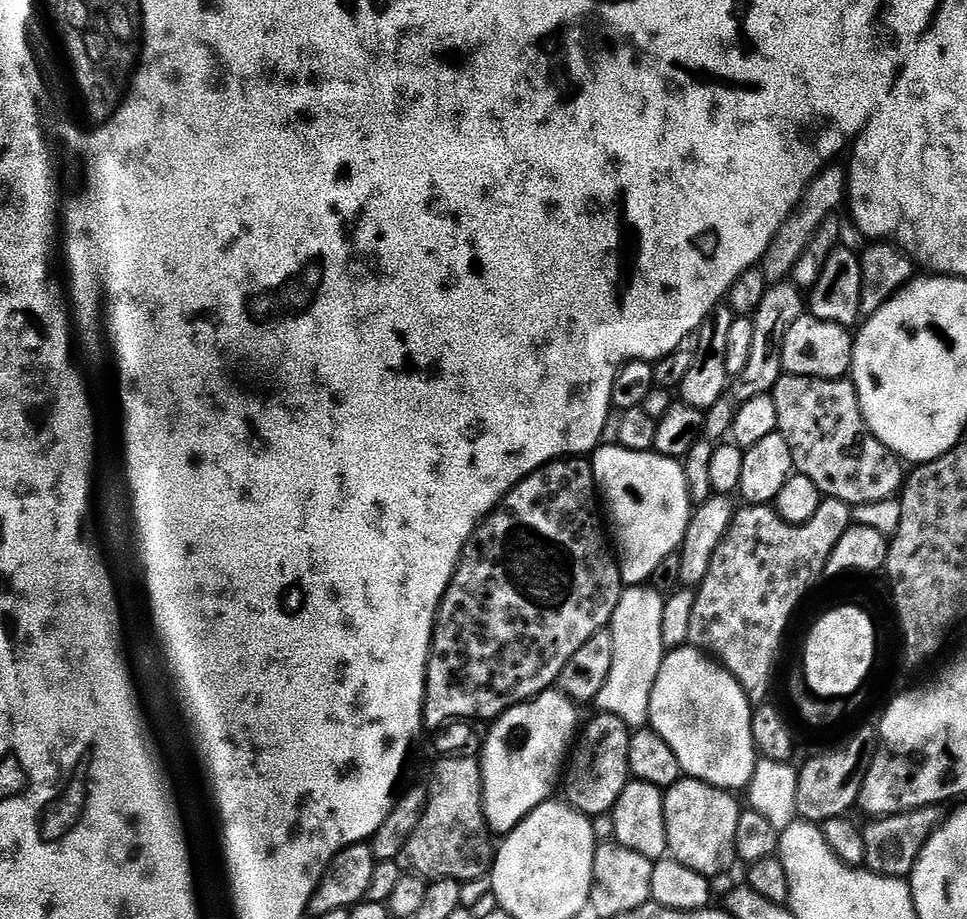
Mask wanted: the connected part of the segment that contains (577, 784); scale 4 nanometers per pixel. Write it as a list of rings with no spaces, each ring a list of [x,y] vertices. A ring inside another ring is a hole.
[[[596,714],[589,722],[588,729],[586,728],[587,724],[579,737],[578,747],[566,772],[566,780],[568,776],[566,800],[576,811],[584,813],[589,818],[607,817],[622,798],[622,792],[630,782],[629,748],[632,745],[630,728],[617,716],[607,714]]]

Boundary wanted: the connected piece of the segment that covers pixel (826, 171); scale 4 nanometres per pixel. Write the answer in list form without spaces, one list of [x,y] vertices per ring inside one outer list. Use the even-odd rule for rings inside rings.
[[[825,167],[809,184],[807,192],[810,193],[810,198],[803,200],[810,202],[810,206],[802,206],[802,210],[795,211],[797,214],[802,214],[802,218],[789,216],[788,221],[780,227],[778,234],[772,239],[772,244],[766,250],[762,261],[762,271],[769,285],[775,286],[791,277],[798,258],[802,258],[802,254],[810,246],[812,239],[827,225],[824,223],[827,222],[828,216],[834,215],[845,203],[848,195],[848,173],[844,168],[832,167]]]

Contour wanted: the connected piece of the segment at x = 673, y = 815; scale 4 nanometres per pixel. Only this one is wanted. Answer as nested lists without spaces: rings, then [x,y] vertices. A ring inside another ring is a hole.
[[[681,778],[671,784],[664,792],[664,817],[667,822],[668,852],[675,859],[682,862],[682,866],[690,866],[690,870],[698,870],[698,874],[709,878],[717,878],[723,872],[732,868],[732,863],[737,863],[737,836],[739,834],[741,805],[735,804],[729,793],[710,786],[701,780]]]

